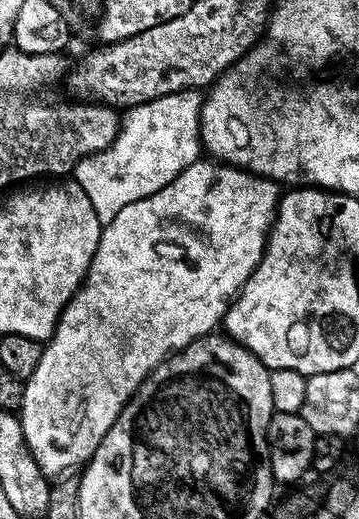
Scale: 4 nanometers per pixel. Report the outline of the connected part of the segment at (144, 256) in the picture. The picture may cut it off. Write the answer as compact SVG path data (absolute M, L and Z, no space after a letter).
M198 159L195 163L188 165L178 177L171 179L167 187L155 191L155 195L147 195L147 199L139 199L123 207L123 211L119 211L119 215L115 215L111 223L103 226L99 247L91 259L84 281L81 282L72 299L65 304L65 310L61 312L53 336L41 350L41 358L35 371L24 382L25 390L19 410L21 427L25 436L25 445L43 474L65 475L70 472L68 469L72 465L84 466L145 378L166 357L184 349L193 341L212 334L216 330L213 328L216 325L218 328L222 324L231 302L244 287L245 280L252 275L257 264L261 262L261 257L265 253L265 243L269 239L269 229L273 225L273 218L277 216L277 204L281 202L281 194L282 190L278 182L272 181L270 177L260 177L254 173L248 173L246 169L236 169L234 165L218 163L213 159Z

